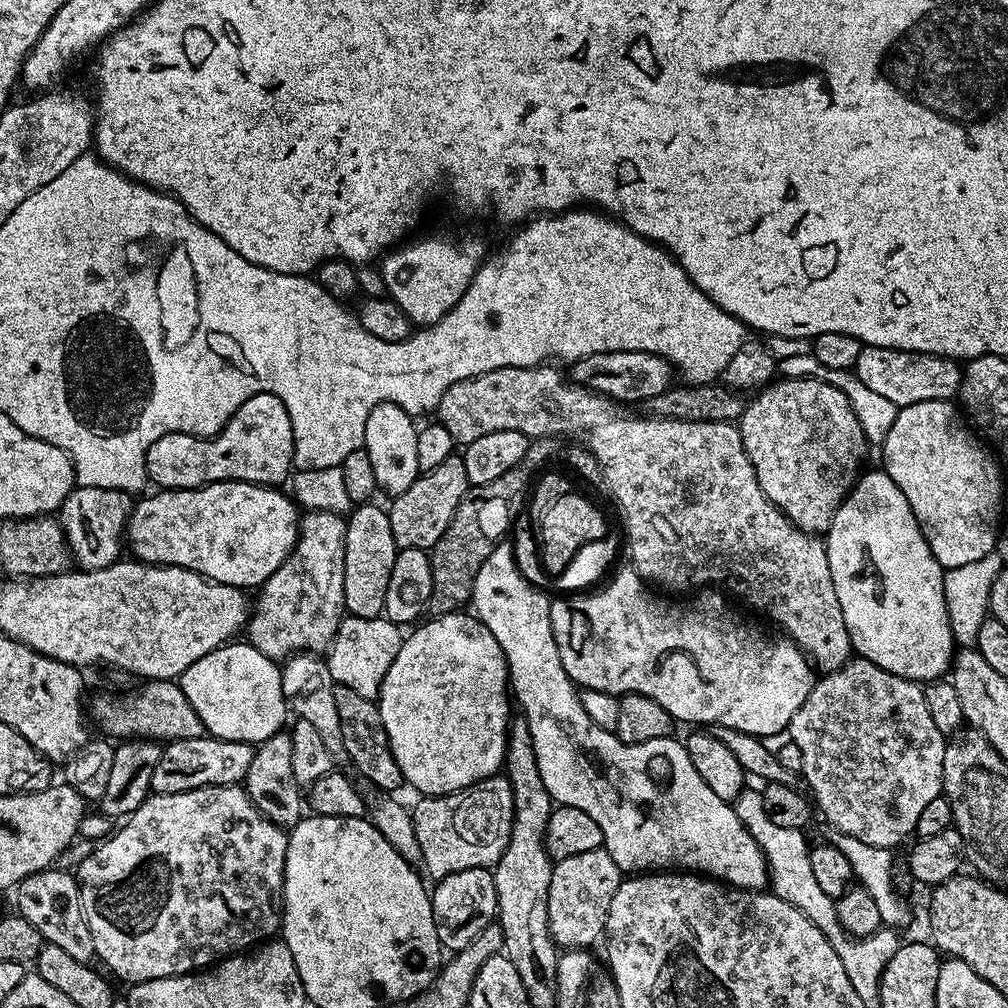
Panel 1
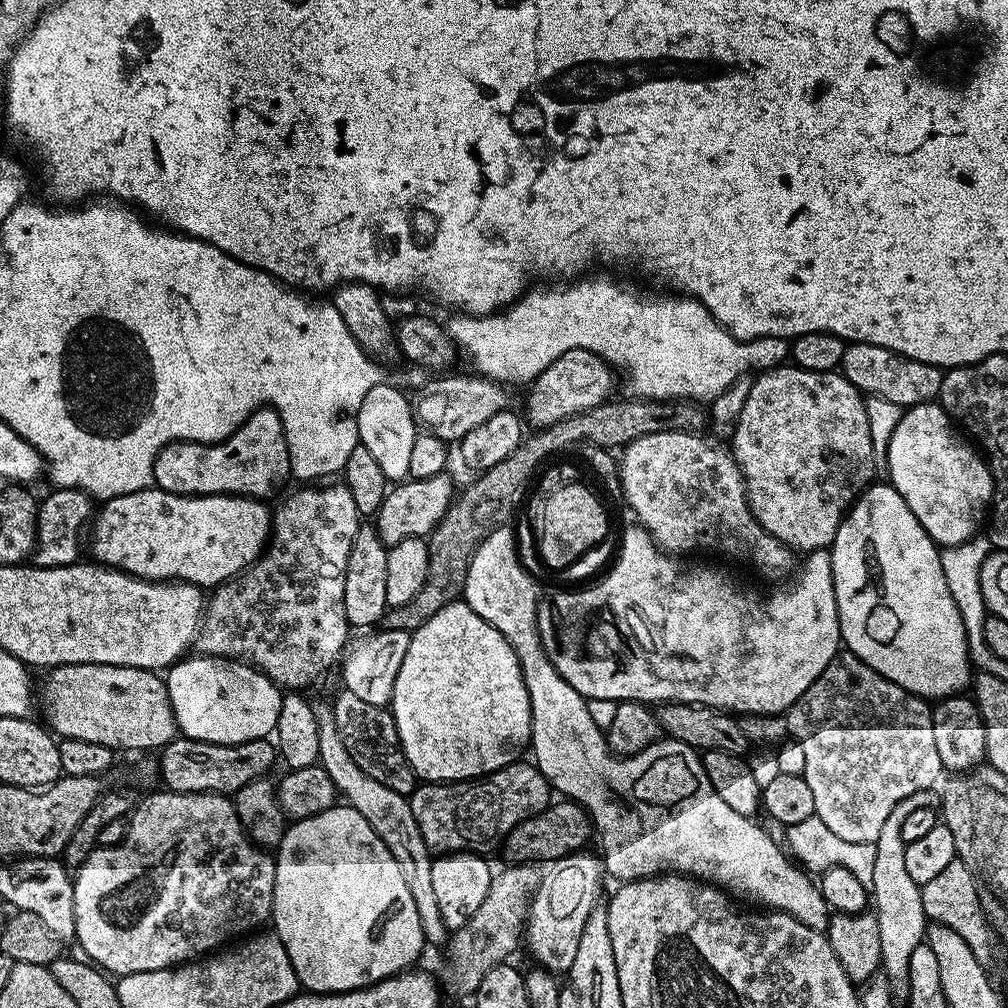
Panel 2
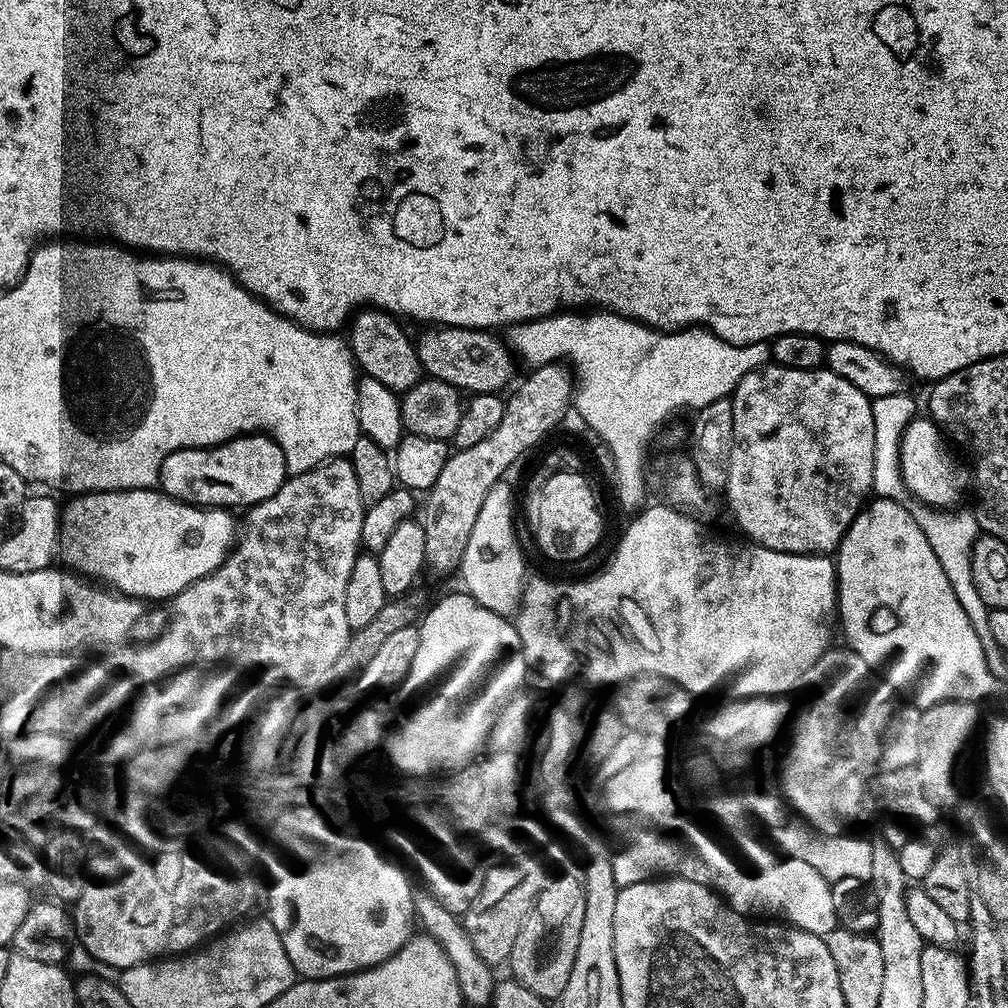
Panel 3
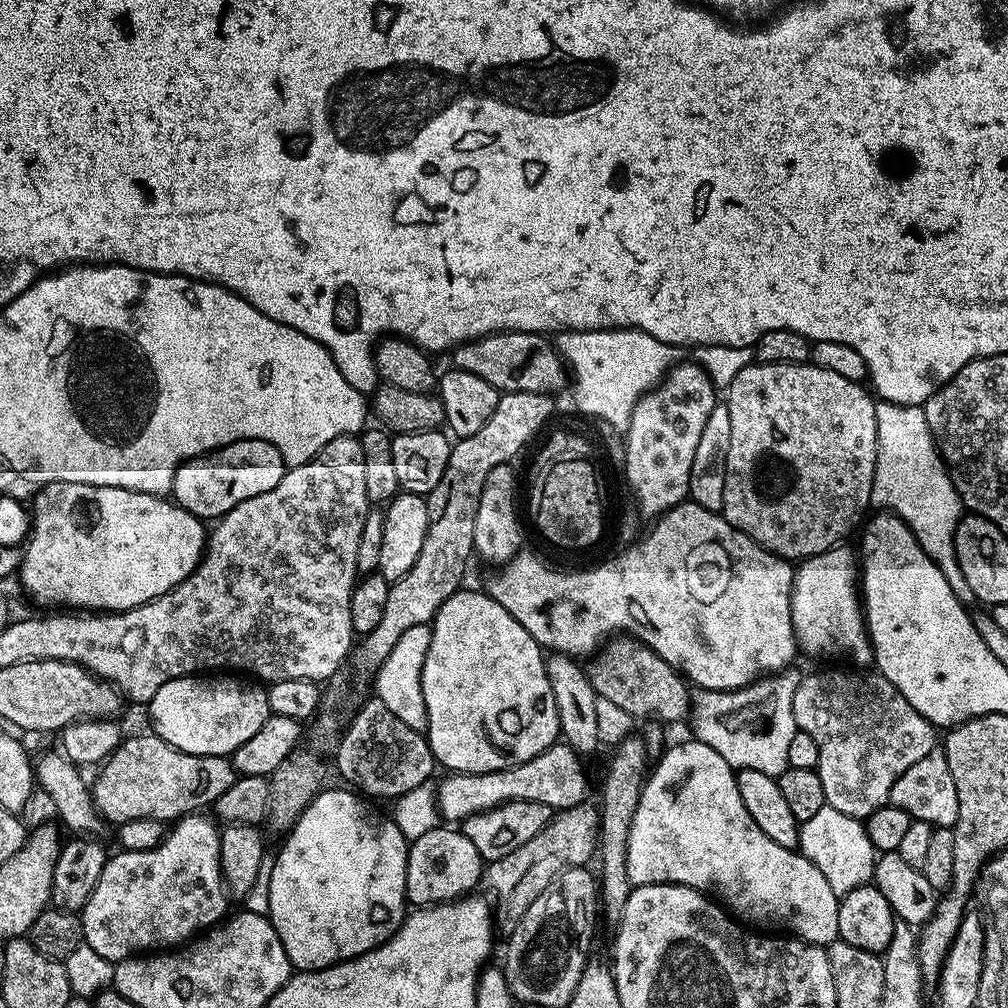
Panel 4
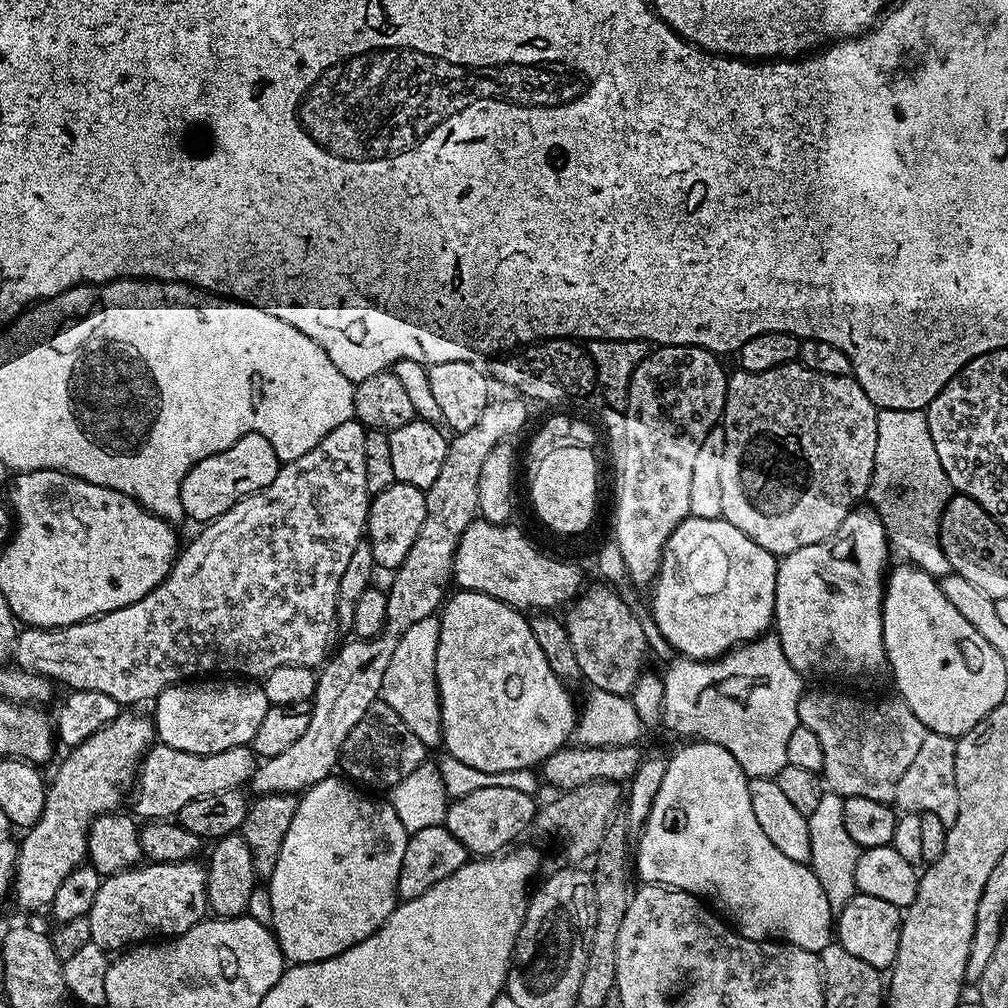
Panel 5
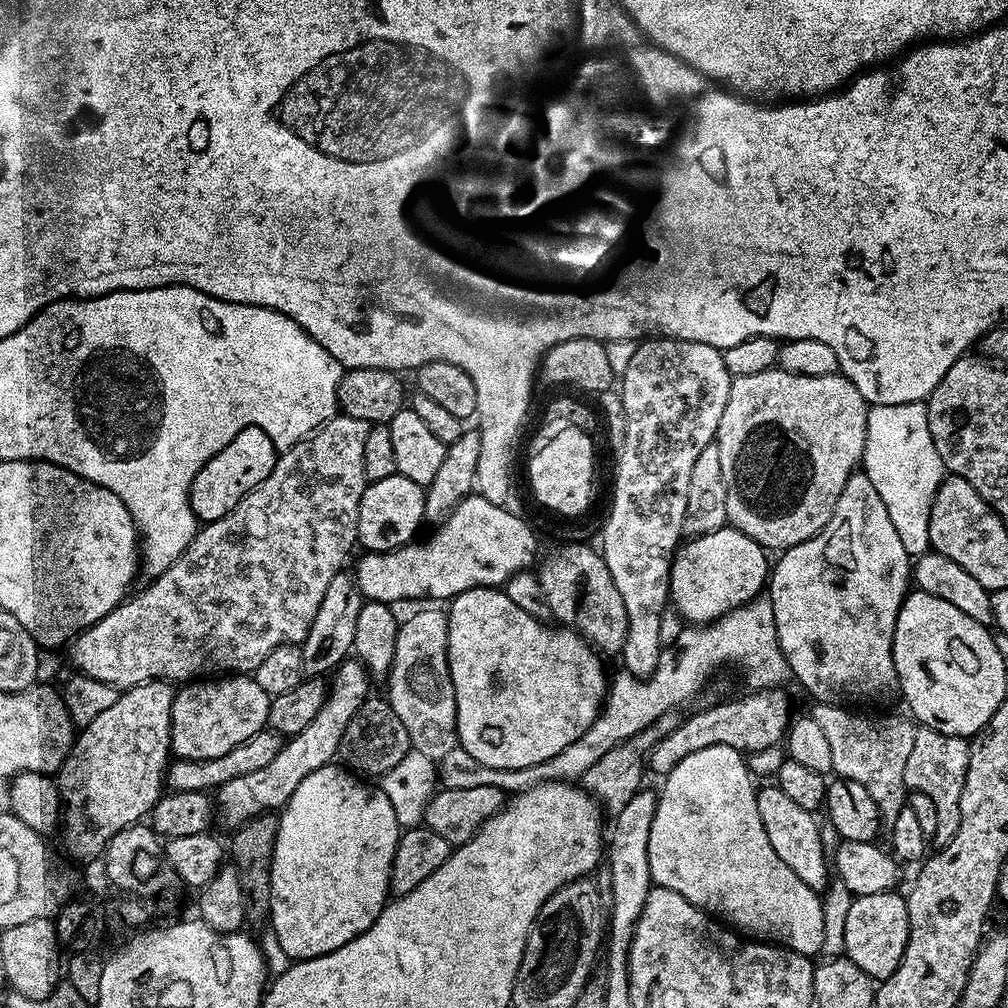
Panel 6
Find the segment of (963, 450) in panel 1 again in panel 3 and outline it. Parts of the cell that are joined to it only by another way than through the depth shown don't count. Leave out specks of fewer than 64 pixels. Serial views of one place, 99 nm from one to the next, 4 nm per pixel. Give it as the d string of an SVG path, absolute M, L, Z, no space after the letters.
M917 418L906 426L906 430L900 439L900 476L904 479L904 486L909 497L917 496L921 505L937 510L953 509L964 496L964 491L970 488L970 472L967 467L963 468L952 457L949 441L946 439L941 428L931 418Z

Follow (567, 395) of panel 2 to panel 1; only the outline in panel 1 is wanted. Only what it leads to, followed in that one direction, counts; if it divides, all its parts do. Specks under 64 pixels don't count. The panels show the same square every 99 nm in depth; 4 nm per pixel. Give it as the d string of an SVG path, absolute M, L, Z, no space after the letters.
M622 350L621 352L591 352L589 356L581 356L570 371L573 384L580 384L591 392L601 392L611 400L624 406L645 402L655 395L662 394L673 387L674 368L666 358L649 352Z

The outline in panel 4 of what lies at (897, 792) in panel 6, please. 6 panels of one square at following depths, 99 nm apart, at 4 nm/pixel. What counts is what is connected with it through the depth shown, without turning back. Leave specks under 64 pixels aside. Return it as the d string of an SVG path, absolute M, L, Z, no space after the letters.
M852 671L856 672L812 672L805 675L798 690L794 690L794 722L797 729L810 734L818 746L816 773L822 778L825 805L842 810L842 814L847 816L866 818L888 803L894 782L898 782L914 762L926 758L926 754L937 747L938 732L879 671Z

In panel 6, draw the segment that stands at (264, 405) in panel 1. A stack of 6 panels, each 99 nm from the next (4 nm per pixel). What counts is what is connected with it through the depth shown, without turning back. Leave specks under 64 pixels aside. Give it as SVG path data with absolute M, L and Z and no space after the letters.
M247 428L237 434L226 447L218 450L218 454L214 454L214 458L210 458L210 462L206 462L206 466L202 466L202 470L198 470L194 478L188 493L197 521L217 520L232 512L238 502L242 502L242 498L246 498L246 494L258 487L270 470L274 470L277 455L274 442L270 442L266 430Z

